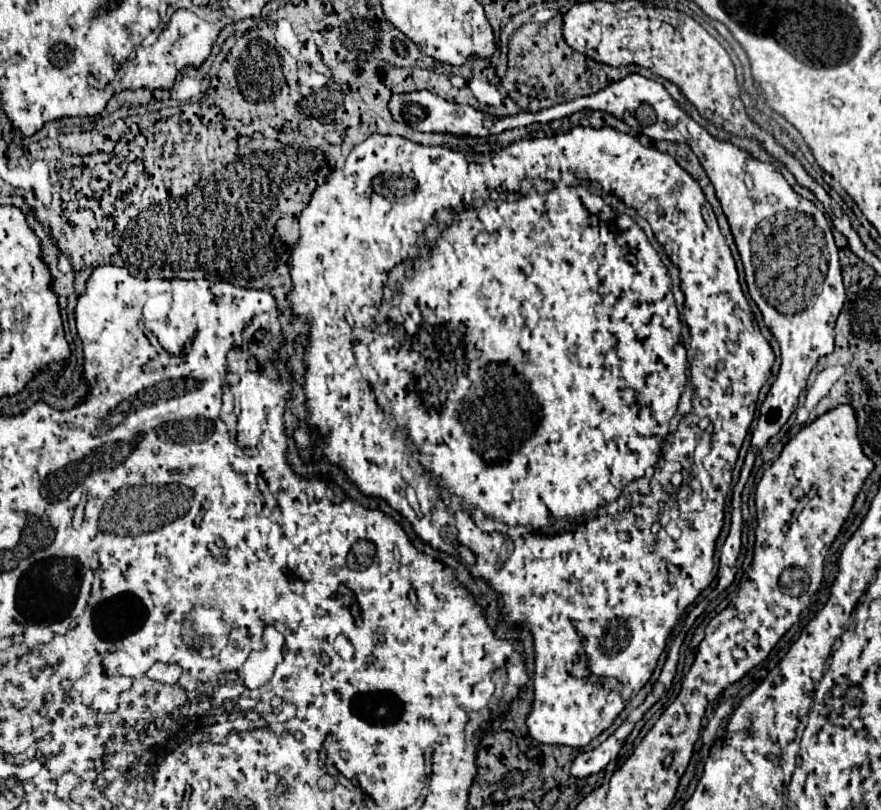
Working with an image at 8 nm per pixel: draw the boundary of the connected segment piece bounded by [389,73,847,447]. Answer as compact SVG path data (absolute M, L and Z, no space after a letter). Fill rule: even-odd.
M631 73L597 93L541 109L537 113L523 111L509 117L493 117L493 127L489 127L489 123L485 123L485 115L481 115L481 111L473 109L471 105L449 103L431 91L393 95L389 101L393 119L399 123L403 119L403 123L417 131L471 137L487 137L505 129L525 127L529 123L549 123L583 109L607 111L651 139L689 143L693 153L699 157L731 225L735 245L745 265L749 293L761 309L765 325L771 329L781 347L779 375L761 405L761 415L751 436L753 447L765 447L767 441L779 433L779 429L795 411L799 393L805 389L807 377L817 359L833 351L833 327L847 295L841 274L839 249L835 245L828 220L811 201L793 191L793 187L785 181L773 163L759 161L733 143L709 135L707 129L695 123L673 101L661 83L639 73ZM817 225L821 225L821 229ZM825 241L829 253L825 249Z

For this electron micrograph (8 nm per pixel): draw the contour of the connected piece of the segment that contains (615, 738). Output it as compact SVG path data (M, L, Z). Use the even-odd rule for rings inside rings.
M619 727L609 739L605 739L597 749L593 751L585 751L581 755L577 755L577 759L573 761L573 767L571 767L571 775L573 777L589 777L589 775L595 775L599 773L601 769L607 767L607 763L611 761L611 757L615 757L623 745L623 741L629 737L631 729L625 729L625 727Z

